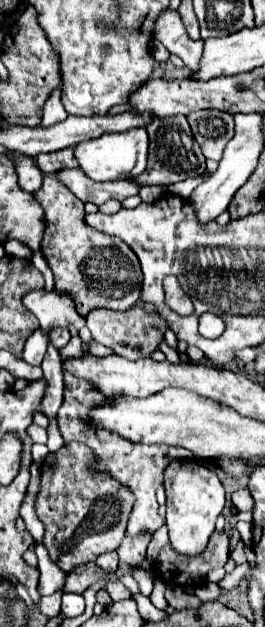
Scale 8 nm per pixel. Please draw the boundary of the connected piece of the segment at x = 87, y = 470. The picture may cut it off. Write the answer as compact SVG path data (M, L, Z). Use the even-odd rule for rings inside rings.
M64 444L58 452L50 452L40 468L40 492L36 496L36 516L44 524L44 540L46 548L50 552L50 558L66 572L72 568L96 560L104 552L118 550L124 534L126 534L126 524L128 516L132 512L134 502L126 502L128 488L124 488L116 478L112 478L108 472L98 472L96 470L96 454L86 446L86 444Z

